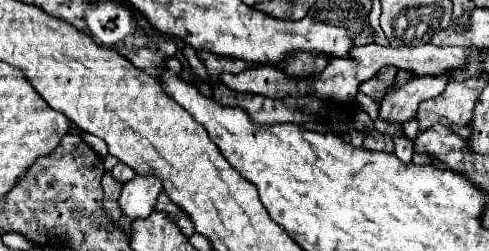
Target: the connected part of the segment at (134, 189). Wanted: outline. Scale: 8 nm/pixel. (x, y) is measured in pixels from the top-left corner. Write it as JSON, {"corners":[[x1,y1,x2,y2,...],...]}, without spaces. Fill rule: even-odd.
{"corners":[[135,174,135,178,125,182,119,196,123,214,131,220,147,218,153,212,155,200,161,190,163,188,159,186,159,178,155,178,155,174]]}

